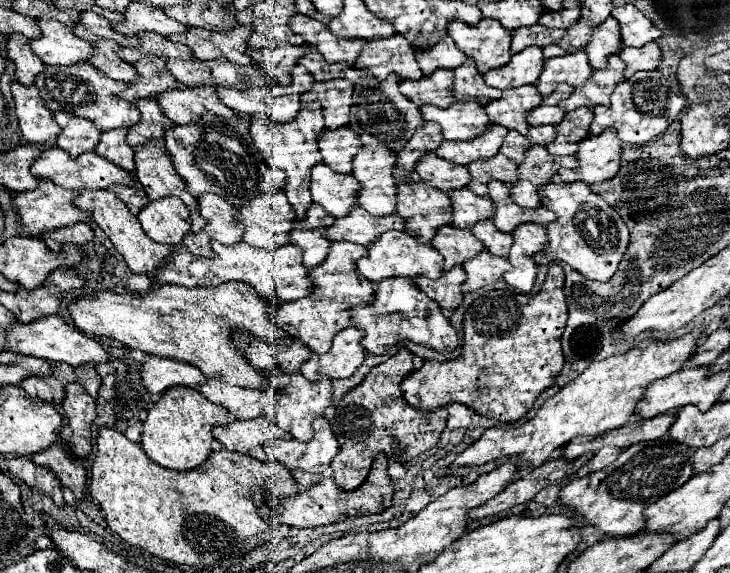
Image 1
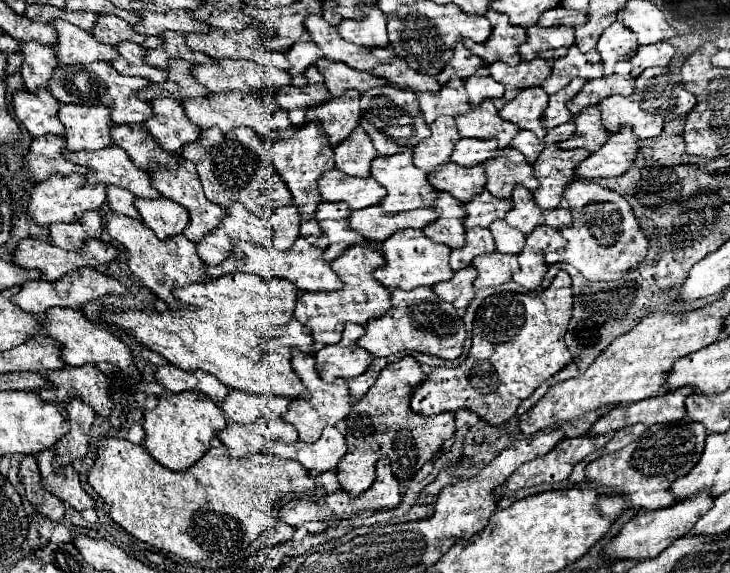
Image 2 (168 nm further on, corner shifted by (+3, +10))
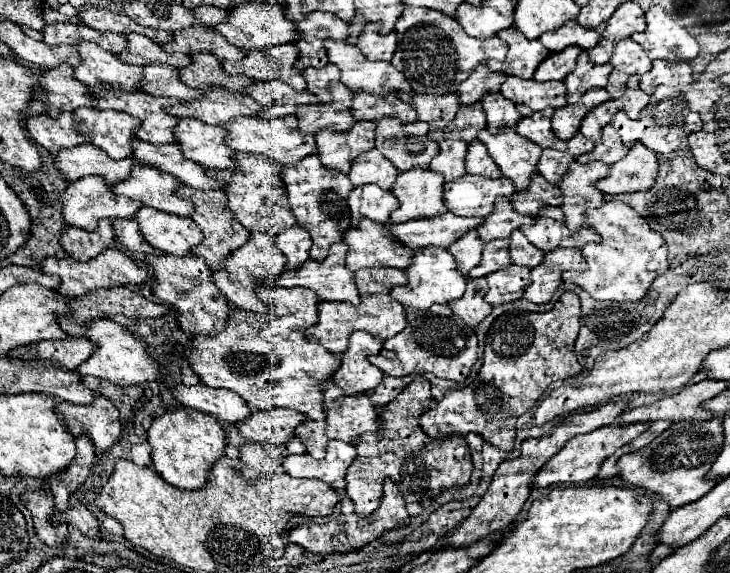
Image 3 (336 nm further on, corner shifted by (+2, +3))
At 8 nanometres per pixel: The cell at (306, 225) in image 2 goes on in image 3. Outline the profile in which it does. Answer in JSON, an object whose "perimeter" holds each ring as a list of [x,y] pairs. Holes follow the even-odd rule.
{"perimeter":[[[306,155],[296,165],[282,169],[282,181],[286,185],[286,195],[298,225],[304,225],[304,229],[308,229],[312,237],[310,257],[312,259],[326,257],[330,245],[342,241],[342,231],[350,227],[350,217],[346,211],[346,195],[350,193],[352,183],[348,175],[336,169],[322,167],[318,155]]]}

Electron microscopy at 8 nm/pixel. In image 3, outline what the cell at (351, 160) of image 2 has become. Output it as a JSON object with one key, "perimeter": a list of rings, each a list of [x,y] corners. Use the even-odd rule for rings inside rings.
{"perimeter":[[[370,149],[364,155],[358,155],[348,171],[348,177],[354,187],[374,183],[382,189],[390,189],[396,175],[396,167],[378,149]]]}

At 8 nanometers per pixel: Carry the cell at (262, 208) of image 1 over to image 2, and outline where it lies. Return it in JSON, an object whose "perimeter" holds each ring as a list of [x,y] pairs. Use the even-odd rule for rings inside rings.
{"perimeter":[[[293,204],[277,208],[277,212],[269,216],[269,226],[273,232],[273,248],[275,250],[293,248],[299,236],[299,224],[301,224],[301,214]]]}

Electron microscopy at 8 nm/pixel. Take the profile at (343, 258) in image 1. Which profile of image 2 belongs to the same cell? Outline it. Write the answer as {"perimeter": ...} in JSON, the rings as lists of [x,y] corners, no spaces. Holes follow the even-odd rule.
{"perimeter":[[[365,246],[349,248],[347,252],[343,252],[343,256],[339,256],[337,260],[331,262],[333,270],[343,280],[343,288],[337,292],[301,294],[297,300],[295,314],[293,314],[295,320],[299,320],[301,324],[311,328],[315,342],[337,344],[341,340],[341,332],[347,322],[365,326],[369,320],[373,320],[377,316],[385,316],[385,312],[389,312],[389,308],[391,308],[391,292],[385,286],[377,284],[377,280],[373,280],[373,272],[377,268],[381,268],[381,264],[385,264],[385,258],[377,250],[365,248]]]}

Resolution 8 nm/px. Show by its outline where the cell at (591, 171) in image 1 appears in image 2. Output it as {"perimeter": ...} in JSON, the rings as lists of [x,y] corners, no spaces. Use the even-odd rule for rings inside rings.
{"perimeter":[[[623,128],[621,132],[611,134],[607,144],[601,146],[587,160],[583,160],[575,168],[575,172],[577,172],[577,176],[589,178],[589,180],[617,178],[633,166],[637,152],[639,152],[637,136],[629,128]]]}

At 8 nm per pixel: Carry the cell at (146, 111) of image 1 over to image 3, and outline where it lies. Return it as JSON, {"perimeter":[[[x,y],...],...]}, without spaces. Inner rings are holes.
{"perimeter":[[[182,117],[174,127],[176,143],[182,149],[186,159],[200,163],[202,167],[210,169],[226,169],[232,163],[232,149],[224,143],[222,127],[202,123],[200,119]]]}

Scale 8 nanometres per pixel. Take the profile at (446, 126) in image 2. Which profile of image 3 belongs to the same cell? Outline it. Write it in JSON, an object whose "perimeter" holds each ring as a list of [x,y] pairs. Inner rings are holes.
{"perimeter":[[[462,139],[440,141],[440,151],[432,159],[430,169],[438,171],[444,177],[444,181],[454,181],[454,179],[466,175],[466,171],[464,171],[466,149],[468,149],[468,143]]]}

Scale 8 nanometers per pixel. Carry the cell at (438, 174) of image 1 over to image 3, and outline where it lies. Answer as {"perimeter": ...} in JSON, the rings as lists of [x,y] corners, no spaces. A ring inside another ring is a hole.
{"perimeter":[[[464,175],[462,179],[444,183],[444,203],[448,211],[458,217],[486,217],[490,215],[490,211],[494,211],[494,203],[498,197],[506,197],[512,193],[514,193],[514,185],[506,177],[490,179],[490,177],[480,177],[480,175]]]}

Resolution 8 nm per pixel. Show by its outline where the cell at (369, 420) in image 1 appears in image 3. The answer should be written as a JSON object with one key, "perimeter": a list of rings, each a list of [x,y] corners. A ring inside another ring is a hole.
{"perimeter":[[[414,375],[414,381],[406,385],[394,401],[384,405],[380,413],[380,429],[376,433],[364,433],[356,443],[356,459],[346,473],[346,495],[352,499],[358,515],[370,515],[378,509],[382,497],[382,483],[390,477],[398,487],[404,499],[414,499],[416,493],[432,491],[438,495],[448,487],[462,487],[470,481],[472,459],[468,447],[466,459],[466,441],[462,435],[448,435],[442,439],[428,437],[420,423],[418,415],[428,409],[432,401],[430,383],[422,375]]]}

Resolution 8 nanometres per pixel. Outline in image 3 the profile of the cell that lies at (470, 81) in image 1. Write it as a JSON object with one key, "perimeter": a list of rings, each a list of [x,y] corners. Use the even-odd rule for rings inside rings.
{"perimeter":[[[486,93],[482,97],[482,107],[486,113],[486,129],[498,131],[498,127],[514,127],[522,115],[516,111],[510,99],[502,97],[500,93]]]}

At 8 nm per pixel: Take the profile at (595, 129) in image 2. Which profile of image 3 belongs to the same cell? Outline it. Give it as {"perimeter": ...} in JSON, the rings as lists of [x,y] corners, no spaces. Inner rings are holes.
{"perimeter":[[[604,125],[600,141],[596,141],[596,145],[594,145],[594,149],[590,153],[578,155],[578,161],[588,163],[588,161],[598,159],[598,161],[610,165],[610,163],[616,163],[618,159],[622,159],[626,155],[626,151],[628,151],[628,147],[622,145],[616,129],[612,125]]]}

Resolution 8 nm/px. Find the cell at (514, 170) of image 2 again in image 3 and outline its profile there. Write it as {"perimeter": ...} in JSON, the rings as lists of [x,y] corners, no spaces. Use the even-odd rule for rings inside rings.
{"perimeter":[[[534,173],[524,191],[514,191],[510,197],[512,207],[524,215],[536,215],[542,205],[560,205],[562,193],[556,185],[550,185],[542,179],[542,175]]]}

